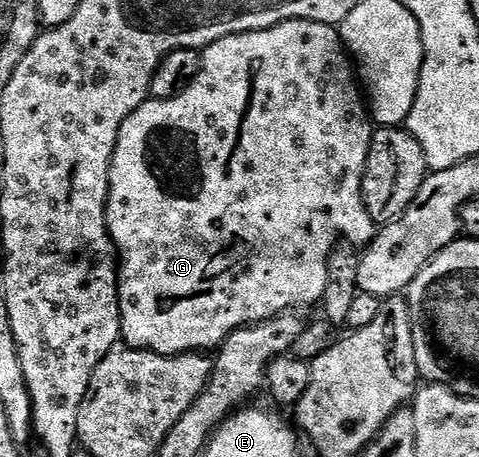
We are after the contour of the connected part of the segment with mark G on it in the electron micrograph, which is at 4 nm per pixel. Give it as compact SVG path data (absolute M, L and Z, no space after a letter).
M287 20L266 30L223 36L223 40L215 40L204 47L199 76L191 80L182 94L171 100L146 100L127 116L109 165L109 199L105 215L109 235L119 255L117 291L124 345L134 350L153 350L157 354L213 352L225 343L231 332L243 326L253 326L276 314L301 308L297 306L317 306L327 290L329 260L341 242L340 238L346 238L344 241L350 247L364 248L375 237L375 223L363 200L363 176L374 129L363 87L338 27L315 20Z

